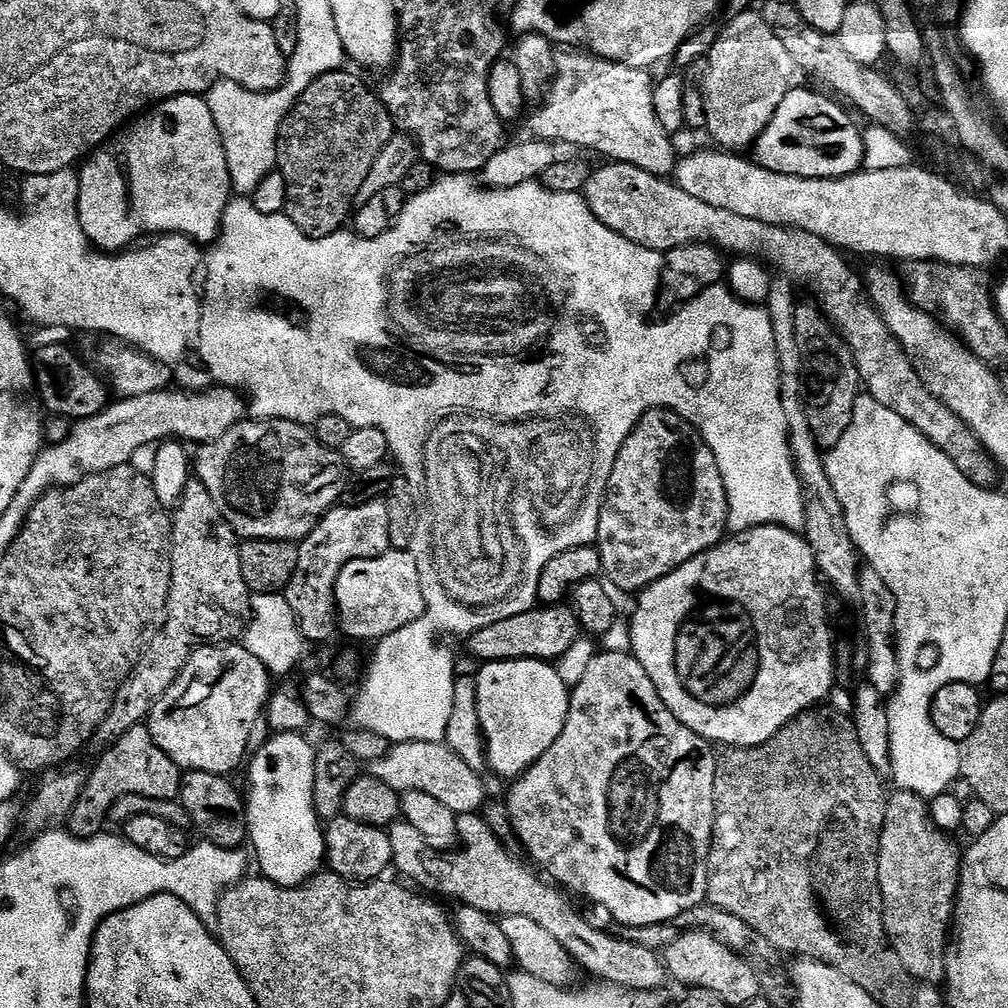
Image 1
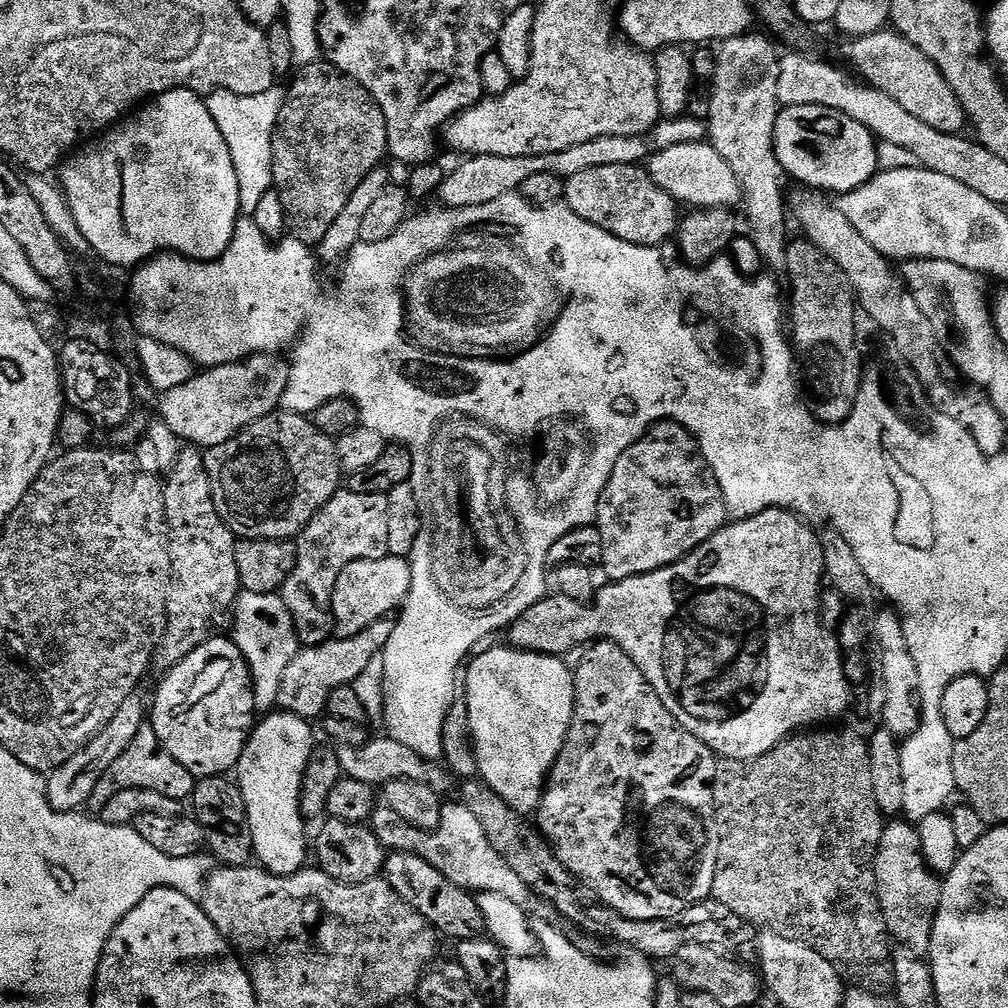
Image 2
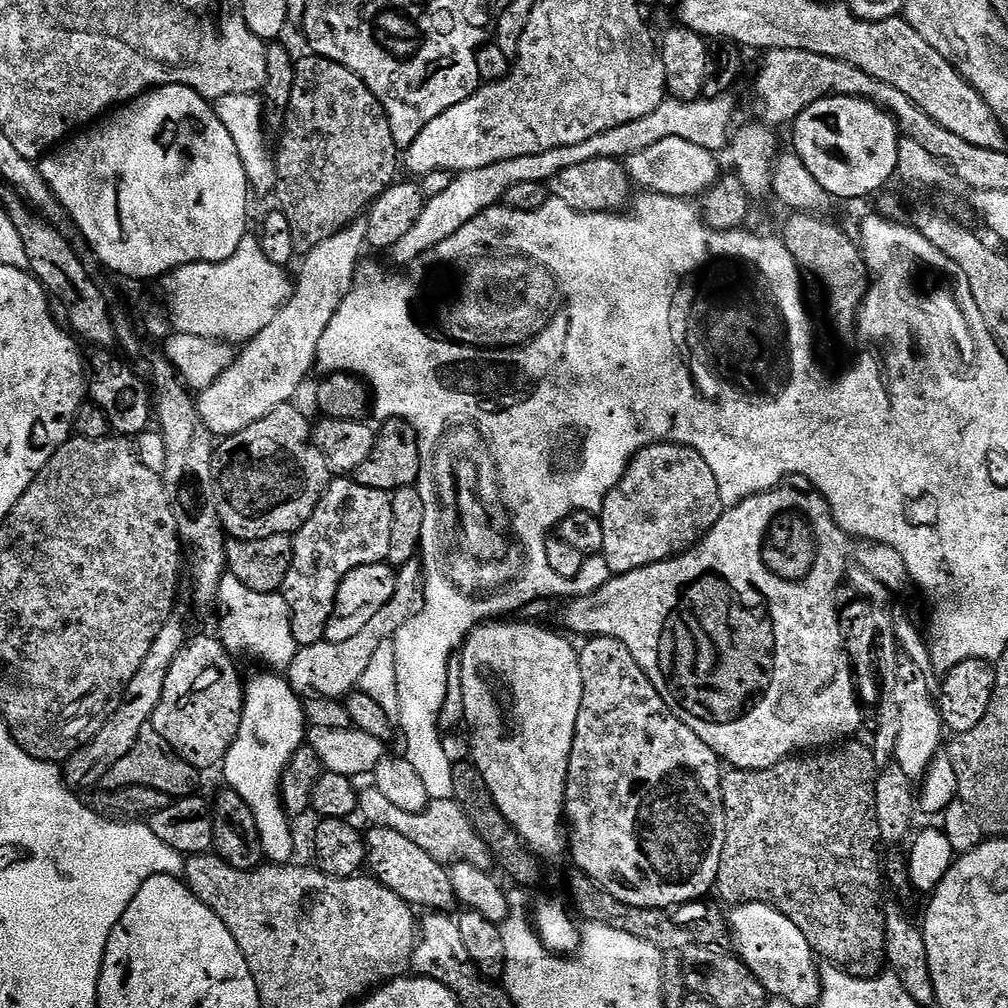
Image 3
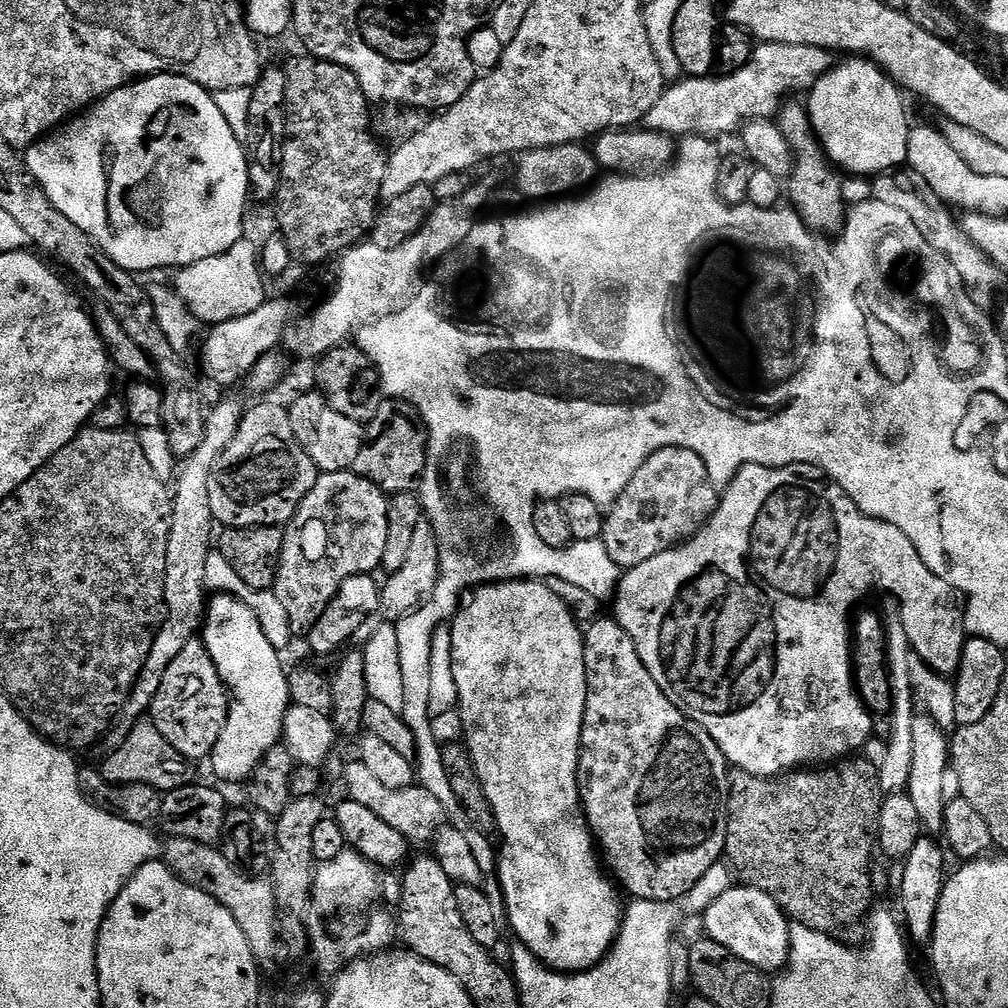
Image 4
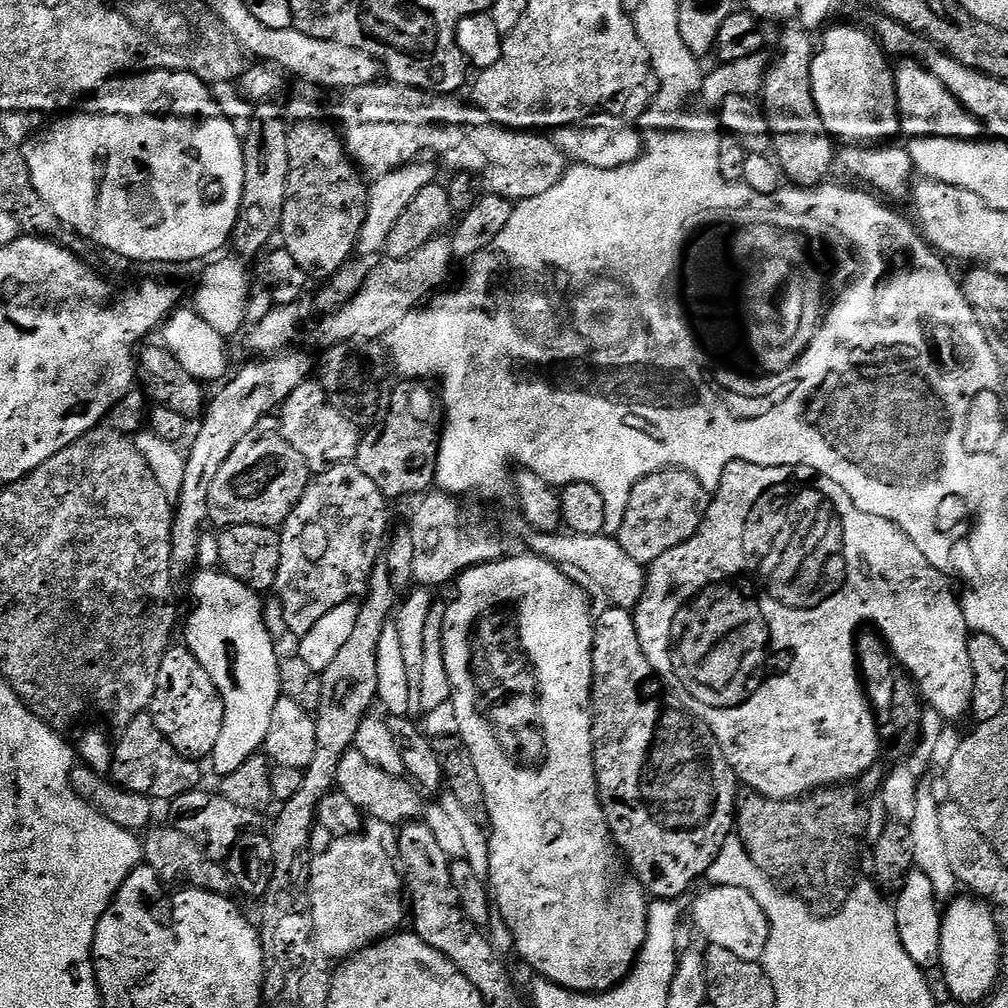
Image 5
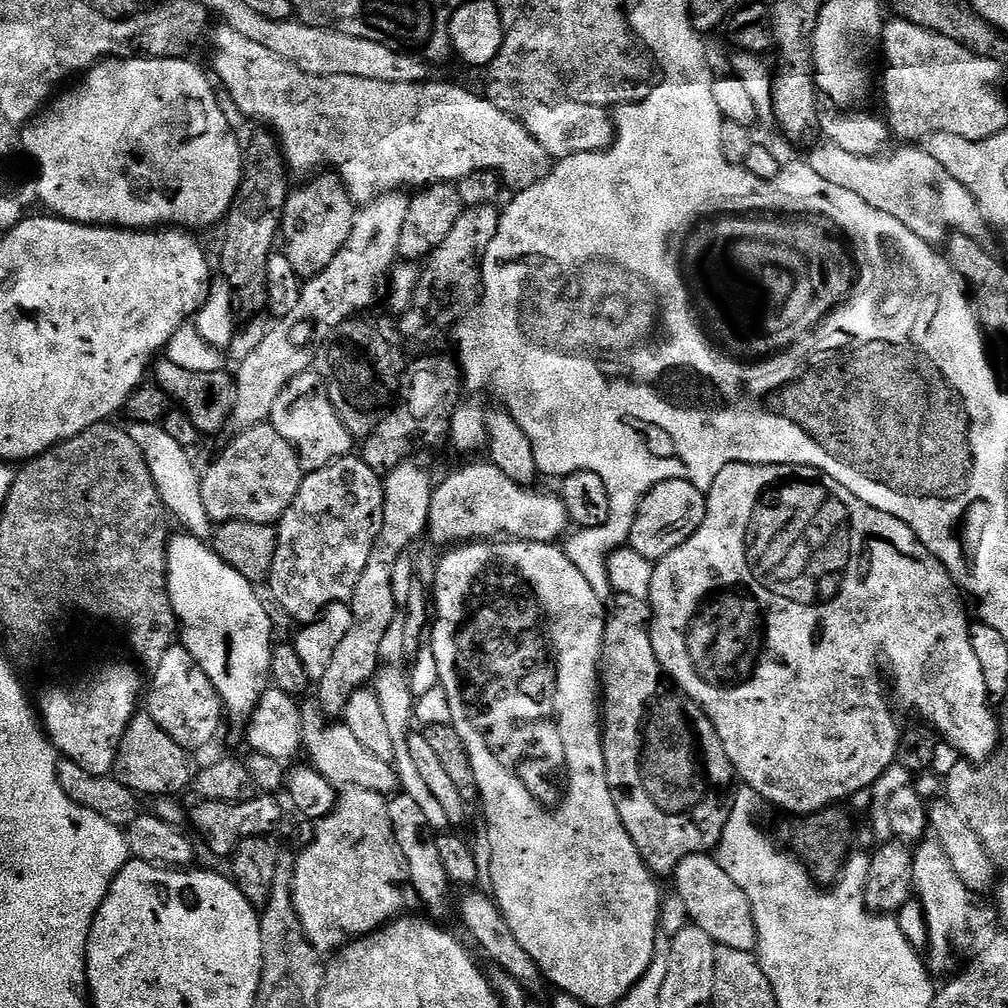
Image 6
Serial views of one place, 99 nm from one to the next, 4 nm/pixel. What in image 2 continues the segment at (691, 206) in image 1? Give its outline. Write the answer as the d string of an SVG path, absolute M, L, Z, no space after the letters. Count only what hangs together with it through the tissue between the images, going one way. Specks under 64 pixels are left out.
M638 164L597 166L595 170L582 170L582 174L569 176L564 181L564 200L567 207L578 213L586 222L590 222L626 242L646 247L667 245L677 235L682 219L682 208L675 197L652 180L648 175L647 167Z

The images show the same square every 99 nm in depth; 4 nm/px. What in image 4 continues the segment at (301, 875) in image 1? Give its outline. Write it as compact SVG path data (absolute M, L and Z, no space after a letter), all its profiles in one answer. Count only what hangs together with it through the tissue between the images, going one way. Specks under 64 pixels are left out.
M216 594L211 597L206 608L202 639L230 697L226 726L222 726L222 734L218 734L218 742L210 757L212 772L228 784L236 784L239 780L244 782L251 777L252 771L260 765L268 751L281 743L284 735L284 716L290 707L288 672L280 661L281 653L271 645L269 638L263 633L254 610L235 596Z

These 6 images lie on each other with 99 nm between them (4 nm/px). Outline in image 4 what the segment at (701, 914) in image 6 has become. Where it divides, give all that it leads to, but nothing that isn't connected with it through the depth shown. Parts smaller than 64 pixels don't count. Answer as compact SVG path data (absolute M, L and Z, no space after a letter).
M734 886L726 890L704 911L702 923L707 939L726 946L742 962L760 969L765 974L776 974L788 963L788 929L790 921L766 894L757 888Z

